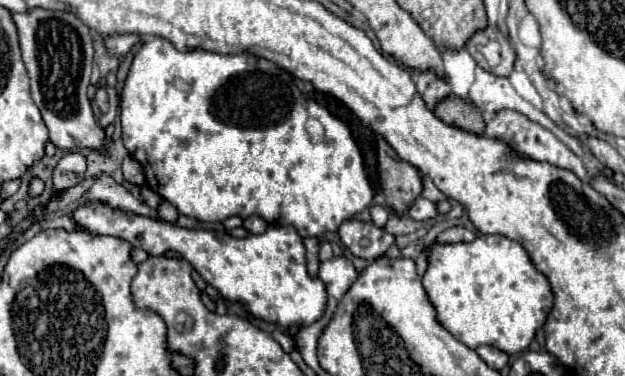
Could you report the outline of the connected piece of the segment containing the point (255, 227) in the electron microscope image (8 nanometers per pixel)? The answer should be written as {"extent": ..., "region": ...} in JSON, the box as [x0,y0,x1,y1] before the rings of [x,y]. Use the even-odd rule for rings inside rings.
{"extent":[242,215,268,233],"region":[[[252,215],[252,217],[244,219],[242,227],[244,227],[248,233],[264,233],[264,231],[266,231],[266,227],[268,227],[268,223],[266,223],[266,221],[262,221],[262,217]]]}

